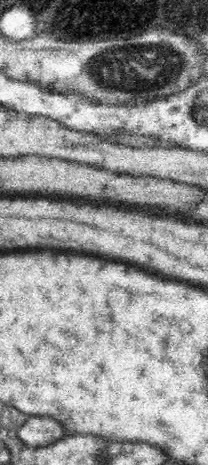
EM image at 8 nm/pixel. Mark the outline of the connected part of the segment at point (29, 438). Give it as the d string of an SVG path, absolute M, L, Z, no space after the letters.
M28 416L17 434L22 443L33 448L52 445L65 436L63 427L55 419L38 416Z

